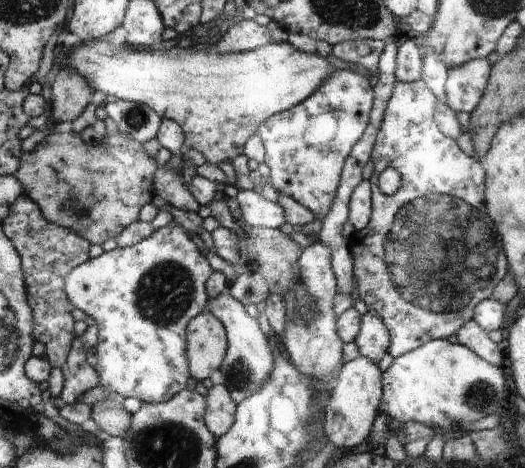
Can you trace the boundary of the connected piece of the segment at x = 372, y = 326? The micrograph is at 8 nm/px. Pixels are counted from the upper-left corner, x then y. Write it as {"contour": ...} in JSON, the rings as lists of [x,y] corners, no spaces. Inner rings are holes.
{"contour":[[[371,310],[359,318],[359,332],[353,342],[359,348],[359,356],[369,358],[373,364],[379,364],[383,360],[391,344],[383,320]]]}

